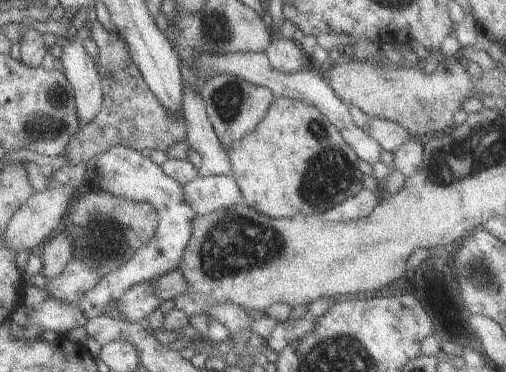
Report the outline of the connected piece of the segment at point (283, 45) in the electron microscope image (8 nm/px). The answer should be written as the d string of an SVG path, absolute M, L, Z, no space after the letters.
M274 36L264 52L269 64L279 72L291 74L303 67L305 52L295 44L294 39L287 40L281 36Z

